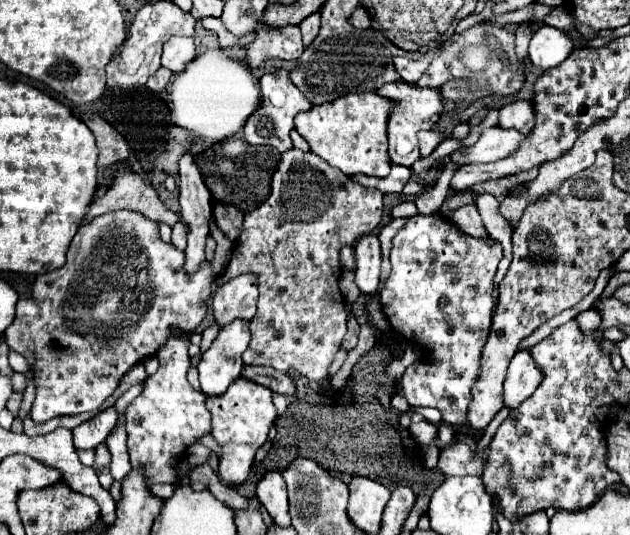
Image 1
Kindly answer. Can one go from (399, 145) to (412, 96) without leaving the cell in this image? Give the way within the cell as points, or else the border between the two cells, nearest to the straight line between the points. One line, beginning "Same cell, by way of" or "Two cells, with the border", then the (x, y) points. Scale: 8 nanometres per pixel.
Same cell, by way of (399, 133)

